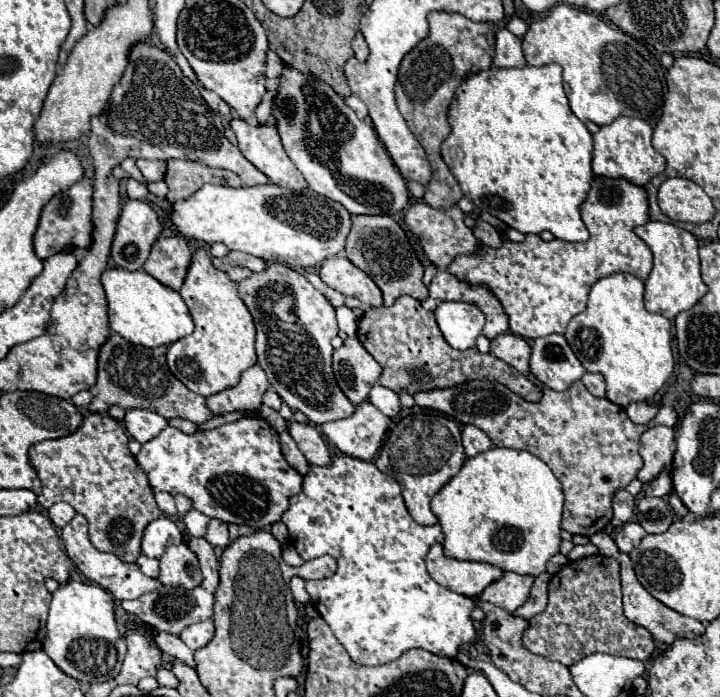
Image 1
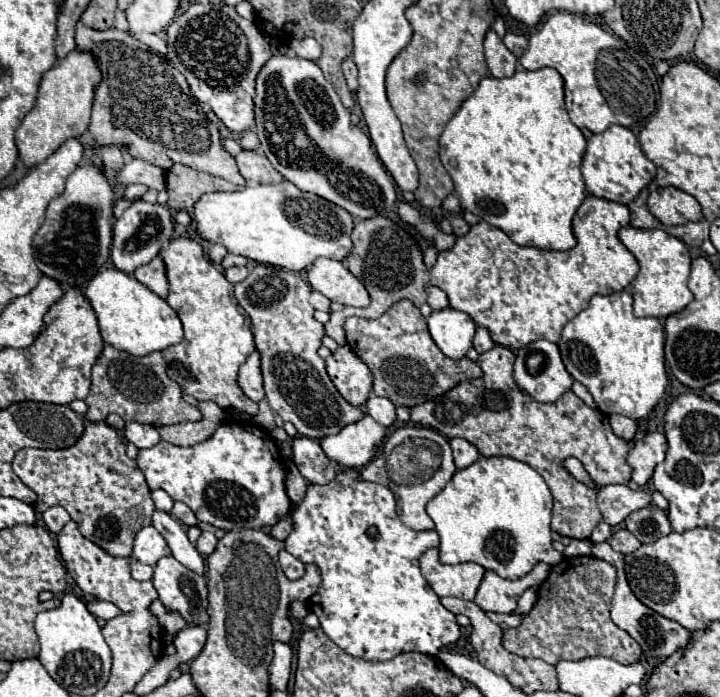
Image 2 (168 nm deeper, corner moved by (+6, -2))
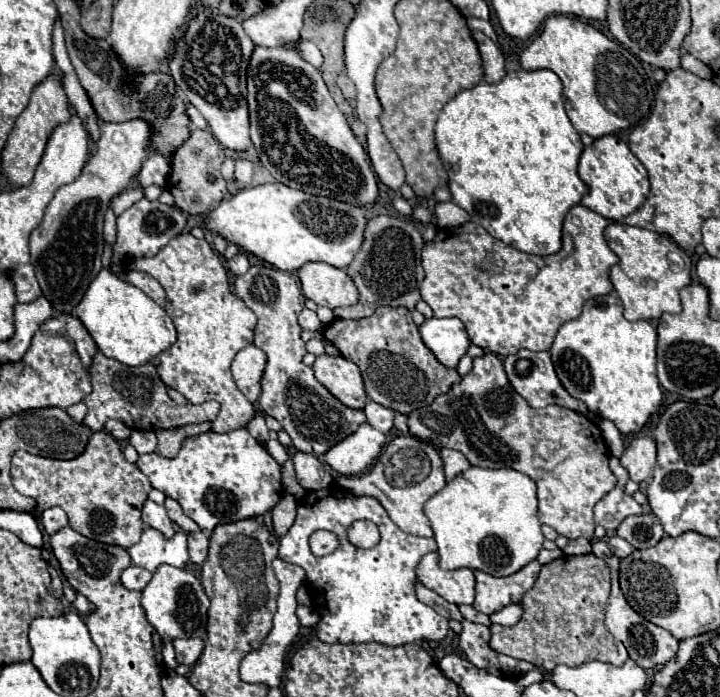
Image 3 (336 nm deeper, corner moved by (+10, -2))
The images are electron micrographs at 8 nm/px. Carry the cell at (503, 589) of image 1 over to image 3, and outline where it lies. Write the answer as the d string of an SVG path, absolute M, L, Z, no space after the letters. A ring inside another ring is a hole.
M532 560L512 576L496 578L486 572L476 572L476 600L474 608L482 614L494 614L504 606L516 604L532 588L540 572L540 562Z

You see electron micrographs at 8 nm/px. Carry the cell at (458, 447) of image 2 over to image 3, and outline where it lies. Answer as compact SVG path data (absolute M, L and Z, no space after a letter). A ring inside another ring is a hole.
M444 448L440 450L440 458L444 462L444 474L446 474L446 480L450 482L454 476L458 476L460 472L468 470L470 468L470 462L458 452L458 450L450 450L450 448Z

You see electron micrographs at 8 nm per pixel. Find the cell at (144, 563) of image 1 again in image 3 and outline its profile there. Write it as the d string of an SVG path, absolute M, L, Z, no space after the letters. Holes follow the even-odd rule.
M128 566L122 576L120 576L120 582L124 588L128 590L142 590L152 578L152 572L148 572L146 568L140 568L140 566Z

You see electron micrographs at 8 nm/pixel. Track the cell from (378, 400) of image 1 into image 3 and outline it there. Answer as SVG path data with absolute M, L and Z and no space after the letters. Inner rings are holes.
M368 402L364 408L364 414L368 418L368 424L380 432L390 432L394 426L394 412L390 408L384 408L376 402Z

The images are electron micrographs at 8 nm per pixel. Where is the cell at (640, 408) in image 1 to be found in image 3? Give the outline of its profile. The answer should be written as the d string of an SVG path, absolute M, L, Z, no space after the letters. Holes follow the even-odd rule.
M602 420L600 422L600 430L602 430L604 442L606 442L610 454L616 456L616 458L620 458L622 452L624 452L624 444L622 444L622 434L618 432L618 428L610 420Z

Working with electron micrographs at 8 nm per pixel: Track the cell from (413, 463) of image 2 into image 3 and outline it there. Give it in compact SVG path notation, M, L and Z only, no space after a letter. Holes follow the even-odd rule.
M396 436L364 476L340 476L338 484L354 496L372 496L384 506L392 522L408 534L430 538L434 532L422 512L424 502L446 486L442 460L436 448L414 436Z

